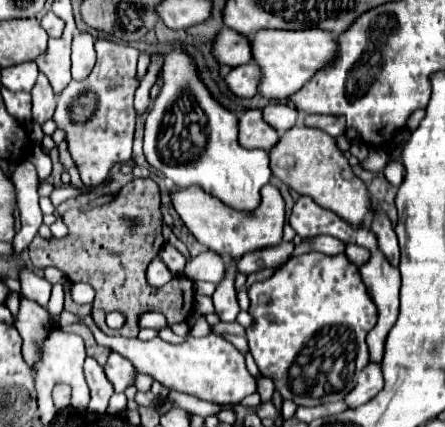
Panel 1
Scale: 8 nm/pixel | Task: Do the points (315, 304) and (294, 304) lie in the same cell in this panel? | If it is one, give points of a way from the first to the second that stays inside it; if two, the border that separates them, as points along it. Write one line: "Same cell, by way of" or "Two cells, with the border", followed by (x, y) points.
Same cell, by way of (305, 308)

